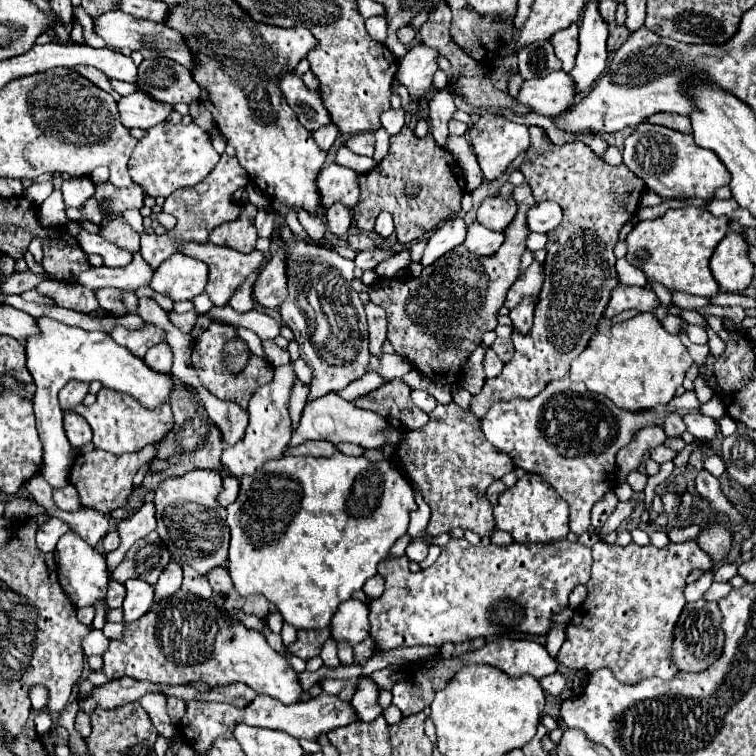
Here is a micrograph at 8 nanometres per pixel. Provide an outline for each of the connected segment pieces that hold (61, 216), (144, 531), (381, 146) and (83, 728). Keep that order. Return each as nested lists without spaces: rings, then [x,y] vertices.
[[[53,190],[53,194],[37,206],[39,212],[39,222],[43,222],[45,228],[53,226],[65,226],[67,214],[65,214],[65,204],[61,198],[61,190]]]
[[[143,504],[137,514],[119,522],[117,532],[121,538],[121,544],[115,550],[115,554],[123,556],[135,544],[135,540],[147,536],[153,530],[155,530],[155,504]]]
[[[379,128],[379,130],[375,132],[375,138],[377,138],[377,144],[375,144],[373,160],[375,160],[375,162],[381,162],[381,160],[387,156],[387,152],[389,152],[389,134],[387,134],[383,128]]]
[[[77,712],[77,718],[75,718],[75,730],[81,734],[81,736],[87,736],[91,732],[91,724],[89,724],[89,716],[85,712]]]

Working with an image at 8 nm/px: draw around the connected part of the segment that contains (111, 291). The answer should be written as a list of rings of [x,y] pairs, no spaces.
[[[101,288],[95,292],[95,298],[99,302],[99,308],[103,310],[115,310],[119,314],[125,314],[125,308],[121,304],[121,290],[115,290],[115,288]]]

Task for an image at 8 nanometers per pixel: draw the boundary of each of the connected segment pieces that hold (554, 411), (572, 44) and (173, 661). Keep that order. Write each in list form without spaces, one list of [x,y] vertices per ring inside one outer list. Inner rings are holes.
[[[561,378],[547,384],[547,388],[535,398],[529,400],[513,398],[493,404],[489,412],[481,418],[481,430],[495,448],[511,456],[515,466],[523,468],[525,472],[535,472],[543,476],[543,480],[547,480],[557,490],[557,494],[571,508],[569,516],[571,532],[583,534],[589,530],[591,524],[589,516],[593,504],[601,500],[603,494],[615,486],[617,452],[633,440],[635,432],[639,432],[645,426],[663,426],[665,418],[667,418],[665,406],[655,408],[655,412],[639,412],[639,414],[623,412],[621,408],[615,408],[615,404],[611,404],[611,400],[607,400],[605,396],[595,396],[593,392],[589,392],[581,382],[571,382],[569,378]]]
[[[573,22],[569,28],[557,32],[555,36],[551,36],[551,44],[555,48],[557,58],[563,62],[563,70],[571,72],[573,64],[575,64],[575,52],[577,52],[577,24]]]
[[[183,590],[153,602],[145,616],[127,624],[123,636],[109,642],[103,668],[91,671],[87,680],[95,686],[103,686],[123,676],[155,684],[203,682],[209,686],[225,686],[243,682],[257,694],[267,694],[283,704],[295,704],[303,692],[297,682],[297,672],[283,654],[267,644],[261,632],[237,622],[231,624],[211,600]]]

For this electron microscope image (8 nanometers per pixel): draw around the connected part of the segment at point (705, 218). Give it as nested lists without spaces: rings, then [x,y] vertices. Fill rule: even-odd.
[[[683,206],[667,210],[657,220],[637,222],[627,234],[627,260],[635,268],[643,270],[649,280],[663,284],[667,290],[677,290],[693,296],[713,298],[719,294],[719,286],[709,270],[709,258],[717,244],[727,234],[727,216],[713,216],[705,208]]]

